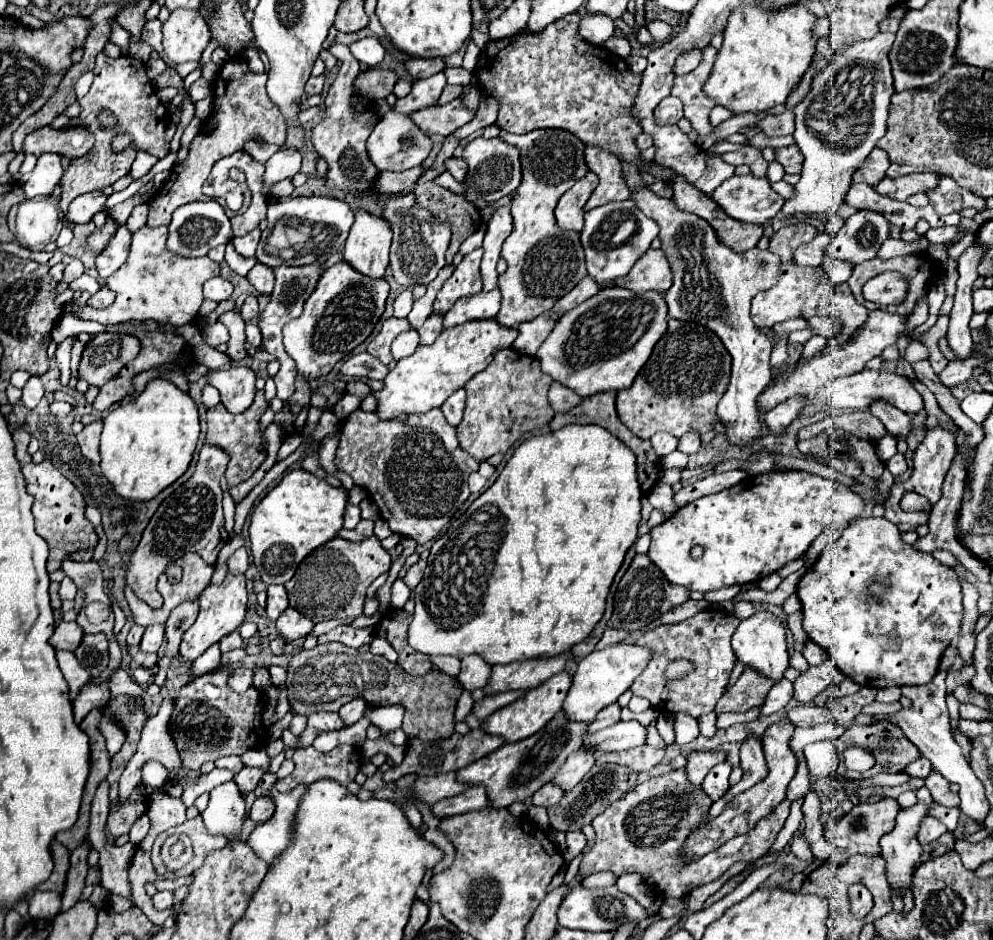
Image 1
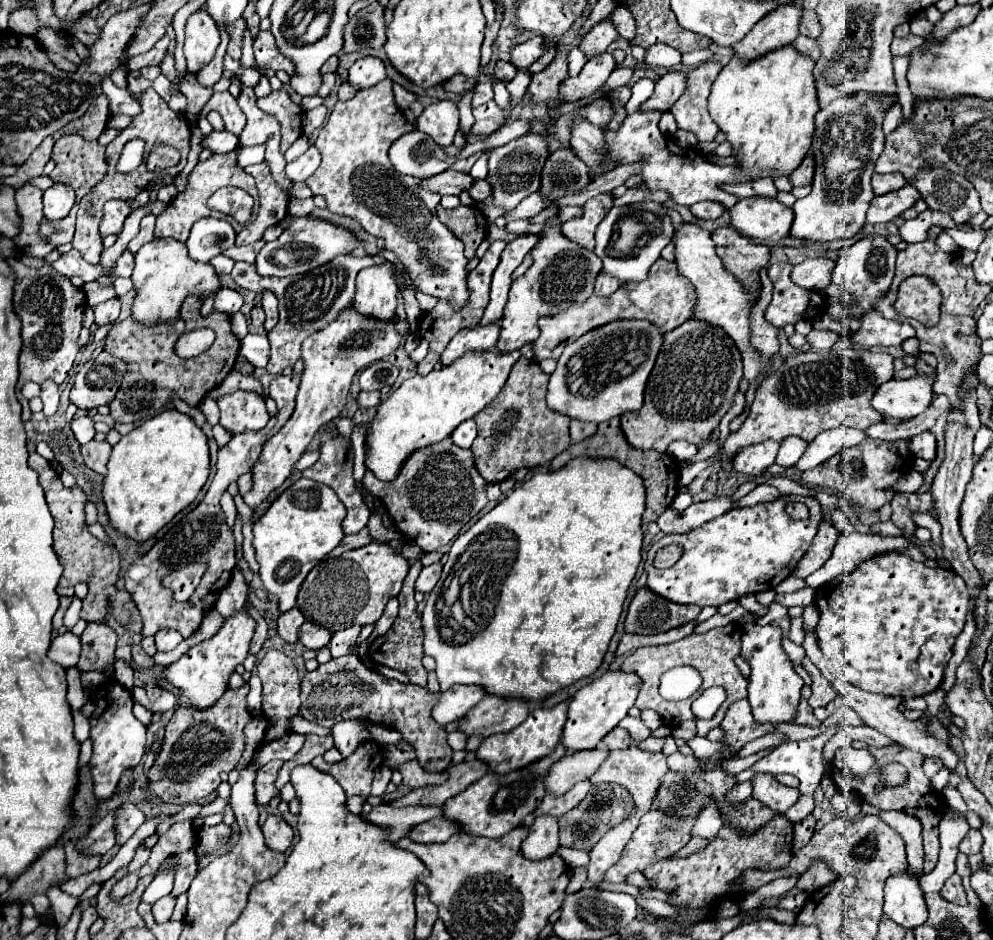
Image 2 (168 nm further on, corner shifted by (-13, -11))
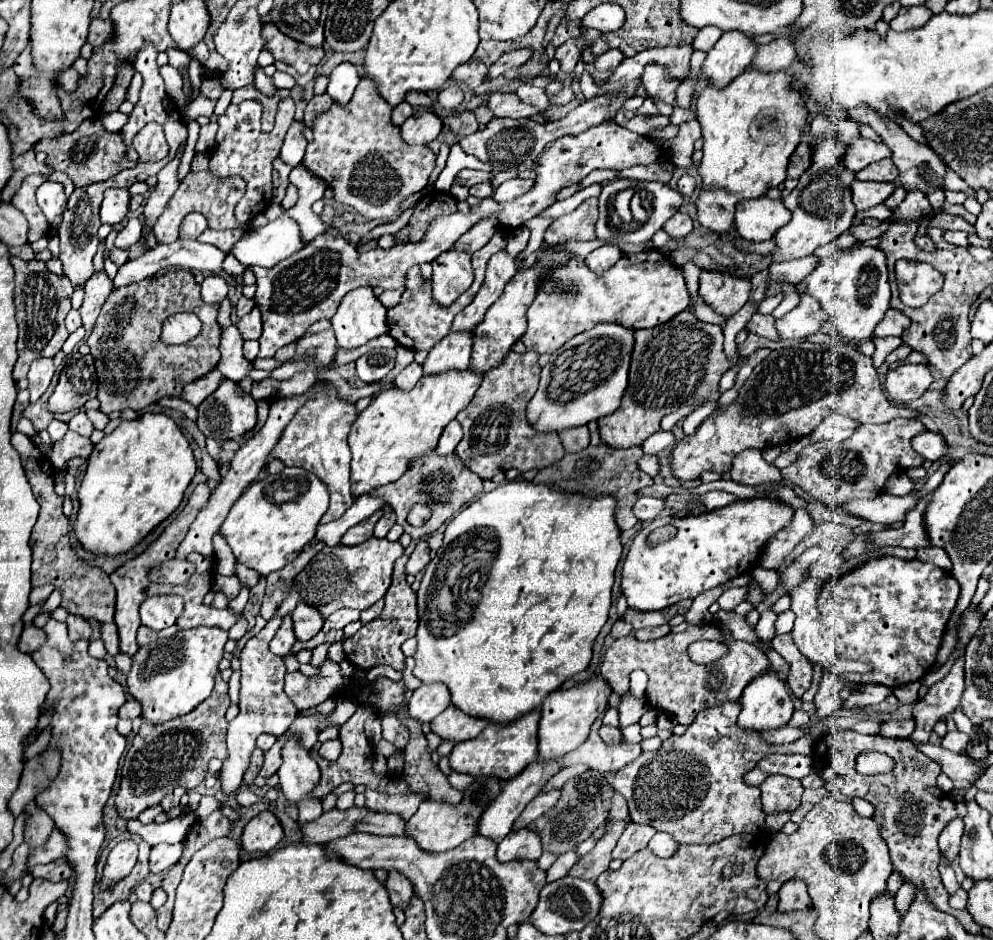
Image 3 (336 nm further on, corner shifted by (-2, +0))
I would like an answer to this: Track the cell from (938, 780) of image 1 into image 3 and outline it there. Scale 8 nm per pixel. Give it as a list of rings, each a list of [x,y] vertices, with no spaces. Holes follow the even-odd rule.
[[[953,819],[941,833],[939,837],[939,849],[941,849],[941,857],[947,857],[949,861],[953,861],[957,857],[957,847],[959,847],[959,839],[961,839],[961,831],[963,831],[963,821],[961,819]]]

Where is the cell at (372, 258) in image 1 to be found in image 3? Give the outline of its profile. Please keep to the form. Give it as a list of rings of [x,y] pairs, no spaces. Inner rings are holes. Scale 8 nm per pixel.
[[[371,287],[349,291],[331,319],[337,345],[341,349],[357,349],[371,339],[387,333],[387,315]]]

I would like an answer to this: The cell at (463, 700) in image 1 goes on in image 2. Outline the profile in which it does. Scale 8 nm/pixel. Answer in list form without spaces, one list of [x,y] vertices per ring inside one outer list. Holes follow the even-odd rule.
[[[454,730],[448,734],[448,744],[454,748],[454,750],[464,750],[466,748],[466,742],[468,742],[468,734],[466,732],[460,732],[460,730]]]

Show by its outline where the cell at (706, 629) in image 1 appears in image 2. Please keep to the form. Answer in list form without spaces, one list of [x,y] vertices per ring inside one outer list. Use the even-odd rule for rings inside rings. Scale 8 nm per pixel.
[[[728,624],[728,626],[722,626],[722,628],[712,628],[712,630],[704,632],[704,634],[690,634],[690,636],[686,636],[686,638],[678,640],[678,642],[672,642],[672,644],[638,648],[632,656],[624,658],[624,662],[622,662],[622,666],[620,666],[620,668],[626,670],[626,672],[636,670],[636,674],[640,674],[640,678],[644,680],[642,690],[640,690],[638,700],[636,700],[636,706],[638,706],[640,710],[646,710],[646,708],[656,710],[656,712],[664,718],[664,722],[666,722],[668,726],[678,726],[678,724],[684,722],[684,720],[696,720],[696,724],[698,724],[698,736],[706,736],[712,728],[720,726],[720,722],[722,722],[722,718],[724,718],[724,714],[726,714],[726,710],[728,710],[728,706],[730,706],[732,702],[736,702],[736,700],[740,700],[740,698],[746,698],[746,686],[748,686],[748,682],[746,682],[746,678],[740,674],[740,670],[738,670],[736,664],[734,664],[734,660],[736,660],[738,654],[740,654],[740,638],[742,638],[742,626],[738,626],[738,624]],[[684,664],[690,664],[690,666],[694,666],[694,668],[698,668],[698,670],[702,672],[704,682],[702,682],[700,690],[706,690],[706,688],[710,688],[710,686],[722,686],[722,688],[726,690],[728,698],[726,698],[726,702],[718,708],[718,712],[716,712],[714,718],[710,718],[710,720],[698,720],[698,718],[692,714],[690,704],[692,704],[700,694],[694,694],[694,696],[690,696],[688,700],[682,700],[682,702],[668,702],[668,700],[664,700],[664,698],[658,694],[660,676],[662,676],[666,670],[676,668],[676,666],[684,666]]]

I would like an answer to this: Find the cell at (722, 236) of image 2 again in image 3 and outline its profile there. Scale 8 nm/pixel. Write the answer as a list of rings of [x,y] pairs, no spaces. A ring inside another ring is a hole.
[[[701,271],[699,281],[701,281],[699,295],[717,315],[731,317],[749,299],[751,281],[747,279],[737,279],[735,275],[727,275],[727,273]]]

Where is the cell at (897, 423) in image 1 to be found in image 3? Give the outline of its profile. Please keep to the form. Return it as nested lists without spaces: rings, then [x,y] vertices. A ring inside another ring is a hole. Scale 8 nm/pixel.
[[[925,431],[917,435],[917,439],[913,439],[913,449],[929,461],[939,461],[941,457],[949,453],[947,441],[939,433],[933,433],[933,431]]]

